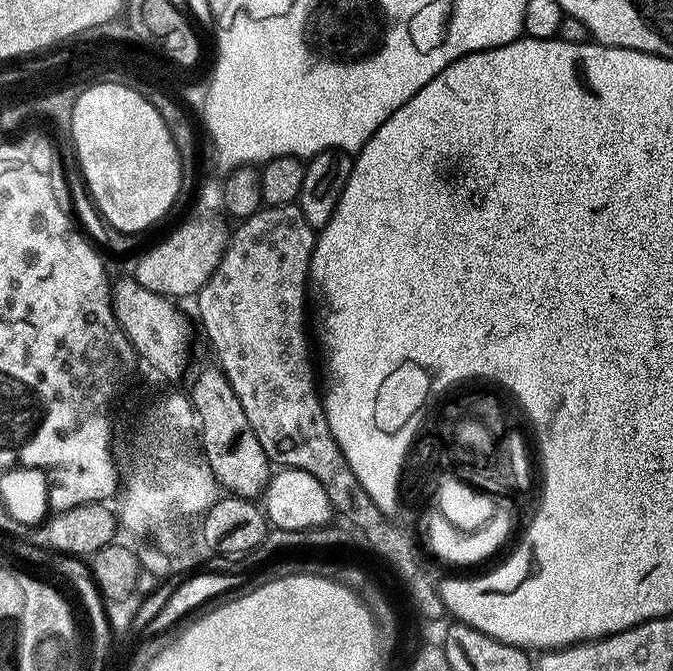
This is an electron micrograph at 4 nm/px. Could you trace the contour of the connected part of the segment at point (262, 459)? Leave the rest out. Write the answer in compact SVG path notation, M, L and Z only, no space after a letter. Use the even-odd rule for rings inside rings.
M219 366L204 368L192 380L190 403L198 417L198 444L202 449L204 461L210 466L217 485L225 493L234 496L256 498L268 485L270 461L266 450L262 450L262 442L250 430L250 422L246 418L246 410L242 410L242 402L238 402L238 394L224 377Z

